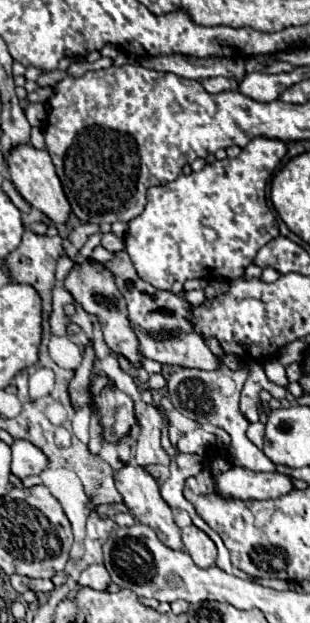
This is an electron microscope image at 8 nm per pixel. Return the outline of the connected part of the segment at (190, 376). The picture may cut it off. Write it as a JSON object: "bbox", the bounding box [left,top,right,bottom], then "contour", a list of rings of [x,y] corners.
{"bbox":[167,366,275,472],"contour":[[[221,366],[213,372],[205,370],[189,370],[189,368],[179,368],[175,370],[169,380],[167,380],[167,390],[173,406],[187,418],[191,418],[197,424],[211,424],[227,430],[231,434],[231,450],[237,458],[237,464],[249,470],[257,472],[275,472],[275,464],[263,456],[263,452],[245,436],[249,420],[243,416],[239,408],[239,392],[243,388],[243,380],[247,380],[247,368],[243,370],[229,370],[227,366]]]}

